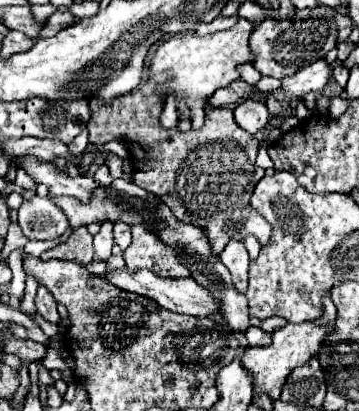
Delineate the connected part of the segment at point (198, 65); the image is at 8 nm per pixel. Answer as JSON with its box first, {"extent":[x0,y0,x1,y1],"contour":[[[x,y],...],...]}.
{"extent":[148,19,254,117],"contour":[[[238,19],[238,23],[232,29],[212,33],[206,37],[200,37],[196,33],[174,35],[158,47],[148,75],[154,77],[156,73],[172,71],[174,79],[168,81],[168,93],[180,93],[182,95],[182,99],[178,103],[178,115],[190,117],[190,109],[186,105],[186,99],[190,95],[208,99],[216,89],[228,87],[232,81],[240,79],[240,73],[236,71],[238,65],[254,61],[254,53],[250,51],[250,45],[248,45],[248,37],[250,37],[252,29],[254,29],[254,23],[250,23],[246,19]]]}

